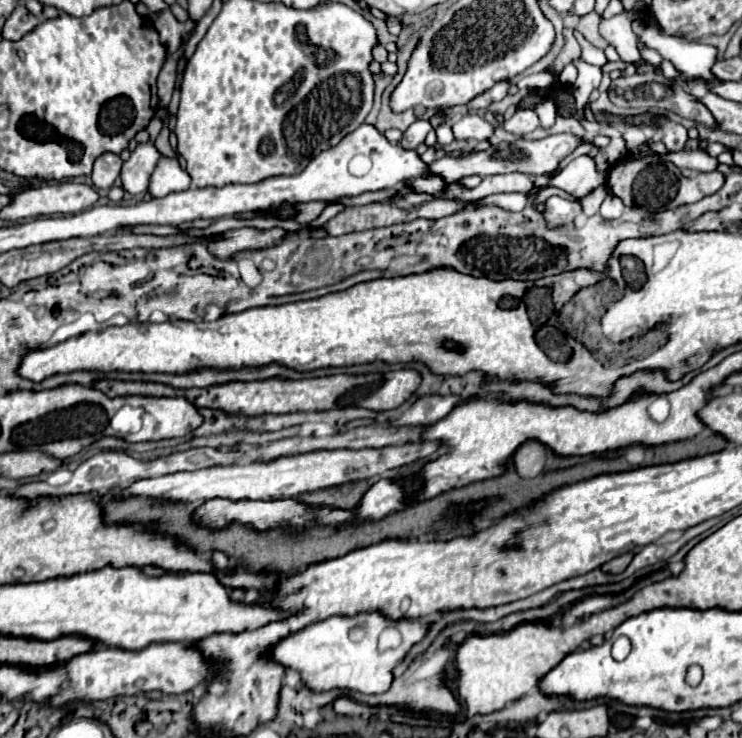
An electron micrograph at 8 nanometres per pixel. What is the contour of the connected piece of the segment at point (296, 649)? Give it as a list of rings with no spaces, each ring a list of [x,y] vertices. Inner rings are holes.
[[[359,613],[355,617],[329,617],[285,637],[285,641],[281,641],[273,649],[273,657],[287,669],[299,671],[303,683],[313,691],[329,691],[339,687],[355,689],[361,693],[383,693],[393,681],[391,669],[399,661],[403,661],[407,651],[417,641],[423,639],[425,631],[427,623],[423,621],[389,621],[379,613]],[[389,625],[401,631],[401,645],[397,649],[381,653],[377,649],[379,633]]]

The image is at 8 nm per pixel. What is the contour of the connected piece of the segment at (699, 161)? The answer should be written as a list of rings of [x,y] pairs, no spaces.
[[[679,151],[679,153],[669,153],[669,155],[661,155],[661,159],[665,161],[673,161],[677,167],[687,167],[693,171],[701,171],[701,173],[709,173],[715,171],[719,167],[719,161],[715,157],[711,157],[707,151]]]

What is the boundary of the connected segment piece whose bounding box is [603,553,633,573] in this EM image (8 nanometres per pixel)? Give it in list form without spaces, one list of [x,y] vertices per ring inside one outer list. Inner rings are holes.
[[[625,553],[625,555],[621,555],[621,557],[615,557],[613,561],[607,561],[607,563],[603,565],[603,571],[609,571],[609,573],[621,573],[621,571],[629,565],[631,557],[633,557],[633,553]]]

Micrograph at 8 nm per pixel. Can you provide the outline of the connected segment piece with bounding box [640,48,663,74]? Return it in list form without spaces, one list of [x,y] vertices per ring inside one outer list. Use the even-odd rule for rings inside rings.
[[[645,48],[643,50],[640,50],[640,54],[648,64],[652,65],[656,69],[656,73],[662,73],[660,64],[663,59],[661,55],[657,53],[657,51],[651,48]]]

